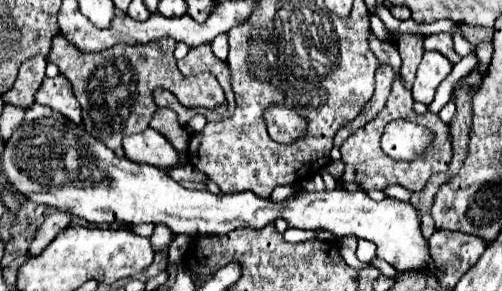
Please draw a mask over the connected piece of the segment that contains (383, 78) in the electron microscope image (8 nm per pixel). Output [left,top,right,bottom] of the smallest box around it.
[334,65,396,147]

